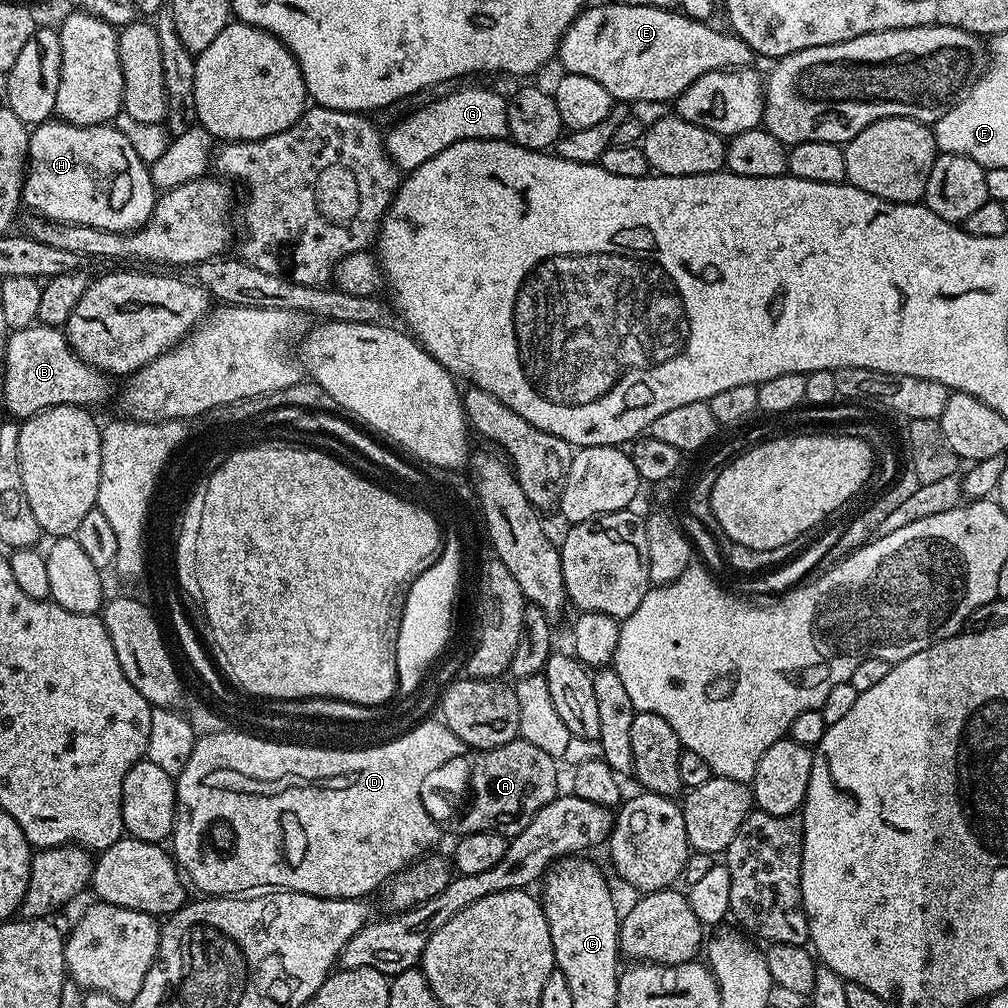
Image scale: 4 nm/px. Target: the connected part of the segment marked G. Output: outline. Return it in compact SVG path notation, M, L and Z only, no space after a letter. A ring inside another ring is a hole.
M460 88L457 92L448 92L437 100L421 106L417 112L404 116L392 129L387 129L384 145L388 157L401 170L411 170L422 166L422 162L430 162L434 154L446 150L446 146L454 146L454 142L463 140L503 140L508 136L508 100L488 88Z

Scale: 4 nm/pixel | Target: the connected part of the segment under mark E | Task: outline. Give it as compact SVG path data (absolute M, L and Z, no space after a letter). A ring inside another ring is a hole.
M596 4L585 7L576 21L560 39L558 64L567 74L582 74L582 78L594 78L602 90L612 95L613 101L668 100L675 101L702 74L723 72L730 68L747 68L753 63L752 48L731 30L719 32L711 23L691 20L679 10L667 12L664 8L651 8L648 4Z

